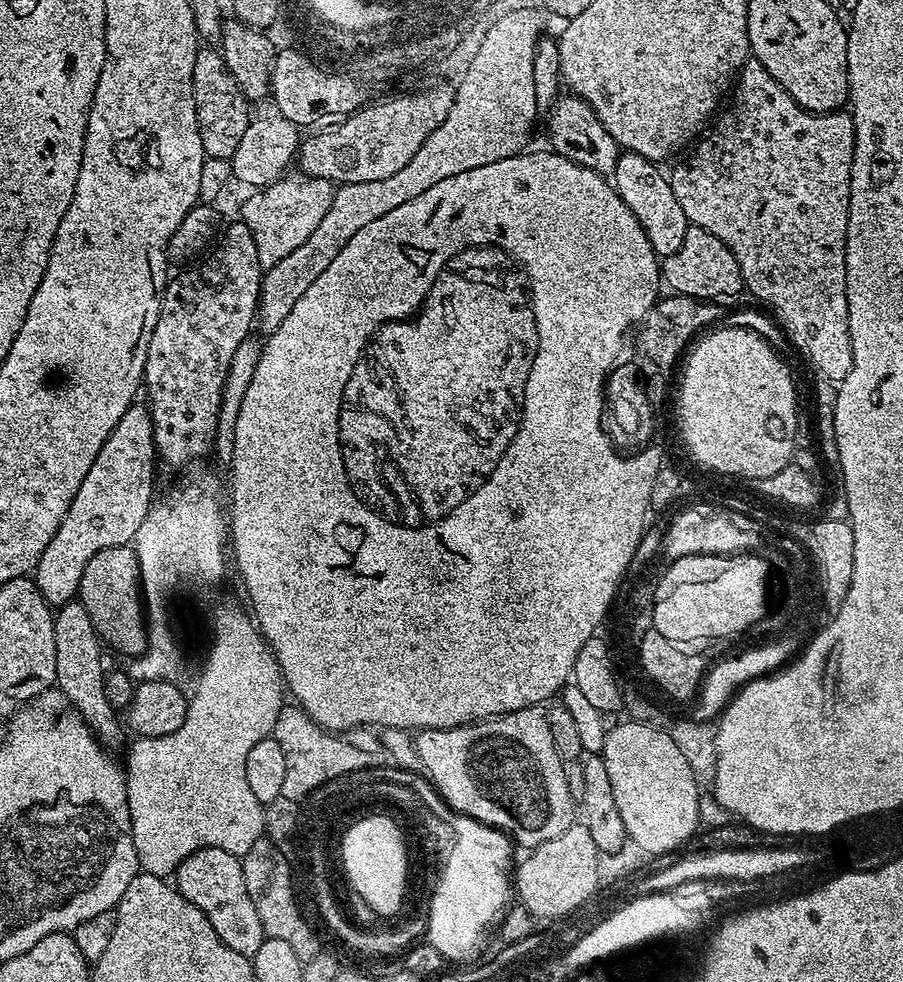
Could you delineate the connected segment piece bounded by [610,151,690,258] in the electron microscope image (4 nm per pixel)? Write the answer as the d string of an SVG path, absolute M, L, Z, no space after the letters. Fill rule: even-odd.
M621 151L618 162L610 173L610 180L622 202L630 206L630 214L638 218L638 226L642 226L657 257L663 258L682 247L690 225L686 214L682 214L682 206L678 206L678 198L674 198L671 179L665 173L663 176L660 168L661 165L657 161L642 158L642 154Z

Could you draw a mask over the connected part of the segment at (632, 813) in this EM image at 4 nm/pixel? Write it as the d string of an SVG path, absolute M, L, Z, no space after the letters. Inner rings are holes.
M621 722L613 731L604 734L602 755L606 762L606 771L610 774L610 790L614 790L618 814L622 814L622 826L626 826L628 831L628 840L641 853L653 852L656 856L663 852L672 852L675 848L683 849L689 838L696 835L701 827L699 800L702 788L697 784L685 755L678 750L674 740L667 738L667 735L661 735L657 728L649 724Z

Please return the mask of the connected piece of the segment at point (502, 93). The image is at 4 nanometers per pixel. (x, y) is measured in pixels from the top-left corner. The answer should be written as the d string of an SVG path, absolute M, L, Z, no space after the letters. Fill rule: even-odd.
M516 8L513 12L501 11L500 16L485 27L478 54L463 69L464 77L459 77L450 114L446 114L442 126L438 126L438 130L434 130L434 134L430 134L430 138L426 138L426 142L418 146L418 154L414 154L414 158L410 158L410 162L406 162L406 166L402 166L398 174L390 174L390 178L382 178L378 182L342 184L337 187L334 202L330 202L330 210L326 210L326 216L322 218L322 222L318 222L314 234L310 234L310 238L306 238L306 242L302 242L302 246L298 246L294 254L286 254L286 258L282 258L276 266L263 273L260 281L260 301L256 307L256 324L261 328L261 333L267 334L282 326L282 318L290 314L294 302L298 302L298 298L306 294L310 282L314 282L314 278L318 278L318 274L322 274L322 270L326 270L326 266L334 262L338 250L342 250L342 246L346 246L350 238L354 238L354 234L362 230L362 226L370 226L374 218L390 214L394 206L402 206L402 202L418 198L418 194L430 190L430 186L442 182L442 178L454 178L454 174L466 174L466 170L474 170L477 166L487 166L490 162L517 156L529 147L528 139L532 136L532 127L535 126L538 115L534 98L534 58L536 43L545 31L543 28L543 18L532 8Z

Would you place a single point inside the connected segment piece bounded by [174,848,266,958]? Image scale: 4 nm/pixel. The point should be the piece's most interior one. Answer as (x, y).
(213, 879)

